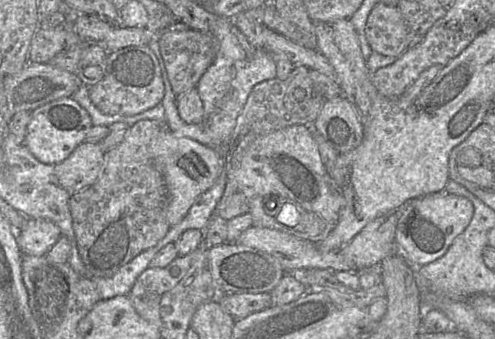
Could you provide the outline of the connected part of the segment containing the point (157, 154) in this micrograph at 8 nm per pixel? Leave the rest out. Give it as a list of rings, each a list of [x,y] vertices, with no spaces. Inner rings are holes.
[[[168,129],[162,130],[154,137],[150,152],[166,183],[166,217],[169,225],[173,227],[183,220],[196,197],[216,182],[224,167],[223,159],[213,147],[176,136]]]

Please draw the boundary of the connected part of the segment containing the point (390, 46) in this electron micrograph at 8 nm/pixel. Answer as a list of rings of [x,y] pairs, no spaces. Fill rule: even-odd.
[[[378,2],[372,9],[365,28],[373,51],[399,57],[411,47],[410,32],[397,6]]]

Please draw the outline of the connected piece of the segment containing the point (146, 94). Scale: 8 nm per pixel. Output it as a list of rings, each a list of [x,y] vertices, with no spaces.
[[[146,45],[127,46],[109,52],[104,78],[89,86],[92,103],[104,114],[134,116],[161,103],[164,83],[153,51]]]

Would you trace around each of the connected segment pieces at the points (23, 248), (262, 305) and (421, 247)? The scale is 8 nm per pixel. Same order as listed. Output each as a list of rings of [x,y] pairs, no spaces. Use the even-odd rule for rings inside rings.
[[[30,218],[18,232],[16,243],[22,255],[46,256],[60,237],[61,231],[53,222]]]
[[[270,292],[219,294],[217,300],[235,320],[272,306]]]
[[[444,191],[408,200],[410,203],[398,220],[395,232],[396,249],[409,264],[417,268],[443,257],[454,239],[469,225],[474,205],[466,197]]]

